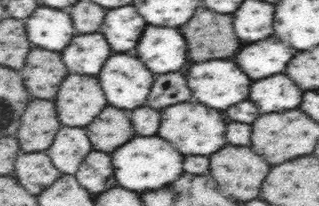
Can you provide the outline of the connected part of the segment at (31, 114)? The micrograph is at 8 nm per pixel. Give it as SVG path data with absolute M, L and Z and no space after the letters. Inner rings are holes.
M31 100L21 118L17 138L25 152L43 152L53 144L59 128L55 104L51 100Z

